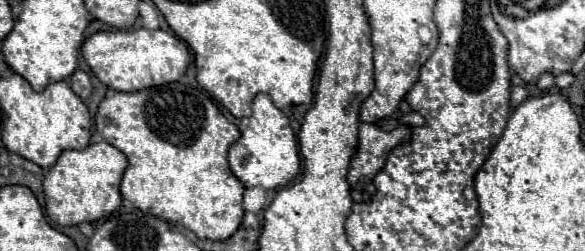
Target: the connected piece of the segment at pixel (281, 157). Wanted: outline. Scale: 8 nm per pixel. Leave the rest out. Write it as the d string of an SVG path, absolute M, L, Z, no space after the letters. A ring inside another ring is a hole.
M260 93L252 101L252 117L248 127L242 131L242 137L230 147L228 163L232 173L242 181L244 187L264 187L278 189L288 185L300 171L298 159L298 141L290 129L288 117L274 107L268 95Z

